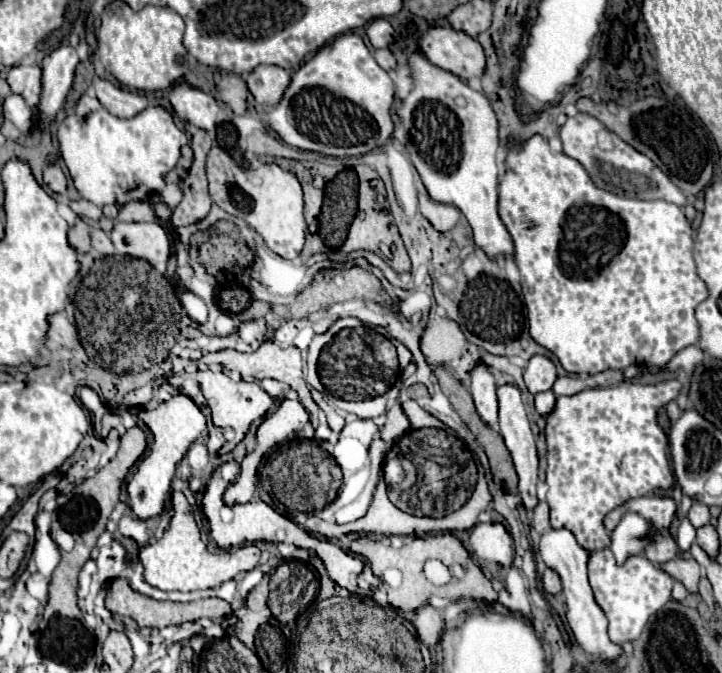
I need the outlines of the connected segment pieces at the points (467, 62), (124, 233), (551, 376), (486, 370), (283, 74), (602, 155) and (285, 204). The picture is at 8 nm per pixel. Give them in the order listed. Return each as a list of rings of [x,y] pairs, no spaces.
[[[435,27],[421,35],[419,51],[437,67],[463,79],[485,73],[485,53],[479,41],[451,27]]]
[[[115,223],[111,231],[115,251],[149,261],[157,271],[165,273],[171,255],[171,237],[165,225],[151,223]]]
[[[533,355],[525,367],[525,383],[527,389],[535,395],[541,391],[549,391],[557,379],[555,363],[545,355]]]
[[[477,363],[473,373],[471,373],[471,387],[469,393],[473,395],[475,401],[475,409],[481,415],[481,419],[495,427],[497,425],[497,383],[495,383],[495,375],[491,371],[489,365],[485,363]]]
[[[259,65],[247,73],[245,81],[257,103],[277,105],[277,101],[281,101],[281,93],[285,93],[285,85],[289,85],[289,77],[289,71],[277,65]]]
[[[577,113],[573,117],[567,117],[567,121],[561,125],[561,143],[563,143],[563,153],[577,159],[583,169],[589,173],[591,181],[609,193],[615,193],[619,197],[633,197],[633,199],[643,199],[643,201],[653,201],[653,199],[663,199],[669,203],[675,203],[679,207],[687,205],[687,197],[681,193],[677,185],[669,181],[669,177],[649,161],[649,157],[637,153],[631,145],[621,141],[617,135],[613,135],[613,149],[603,151],[597,143],[599,131],[605,129],[599,119],[587,113]]]
[[[211,133],[211,139],[213,147],[207,155],[207,179],[213,203],[247,221],[255,231],[261,233],[271,251],[285,259],[297,259],[305,245],[307,233],[307,223],[303,217],[303,189],[297,177],[273,163],[265,163],[257,169],[231,167],[231,155],[217,145],[215,133]]]

